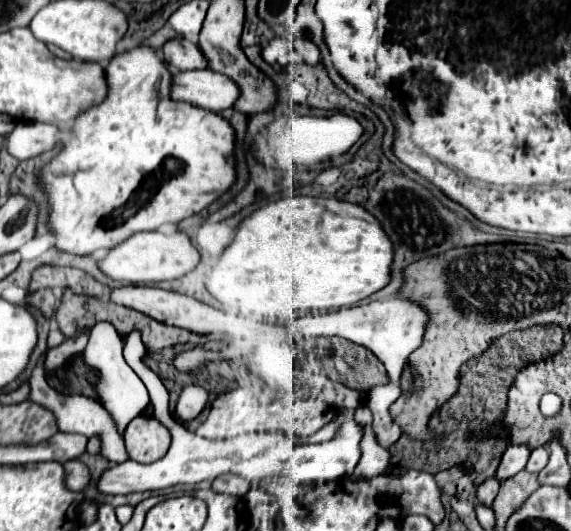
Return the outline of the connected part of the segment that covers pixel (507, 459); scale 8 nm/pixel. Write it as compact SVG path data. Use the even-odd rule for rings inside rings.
M510 445L500 461L500 467L496 471L496 479L508 479L512 475L516 475L518 471L522 471L528 463L530 457L530 447L528 445Z

